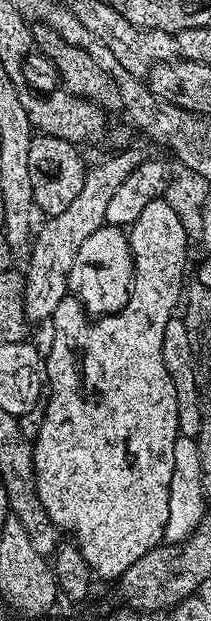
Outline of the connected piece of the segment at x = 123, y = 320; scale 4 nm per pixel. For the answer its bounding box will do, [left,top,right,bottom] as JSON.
[32,197,190,581]

